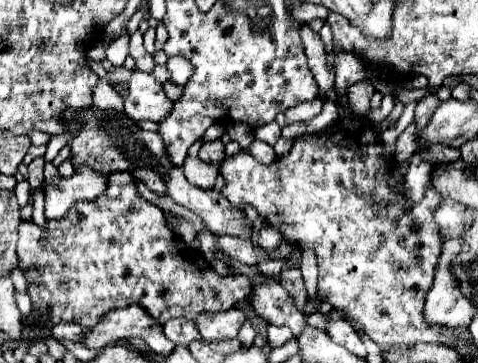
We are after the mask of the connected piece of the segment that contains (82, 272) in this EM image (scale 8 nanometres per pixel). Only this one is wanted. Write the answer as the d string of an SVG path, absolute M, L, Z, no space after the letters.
M118 171L118 173L112 173L110 181L108 181L108 187L102 195L98 195L96 199L90 199L90 201L78 201L76 205L70 207L70 211L62 217L62 219L56 219L56 221L46 221L46 227L40 229L32 219L30 221L22 221L20 225L20 239L18 239L18 259L20 259L20 269L22 273L28 273L30 269L36 269L38 271L38 279L34 281L26 281L26 291L32 299L32 313L28 315L28 325L30 327L40 327L40 329L52 329L54 325L58 323L78 323L82 327L88 327L92 329L110 309L122 309L126 305L140 305L144 307L160 325L166 323L168 319L172 317L184 317L188 321L194 321L198 313L218 313L218 311L226 311L226 309L232 309L236 303L240 303L242 299L246 299L252 291L252 285L250 285L250 279L246 275L238 275L238 277L218 277L216 271L208 265L208 261L204 259L204 255L198 251L198 249L192 249L190 245L186 245L182 241L182 237L178 237L166 223L166 217L164 217L164 211L152 203L148 203L146 199L142 199L138 193L136 193L136 187L132 183L132 177L130 173L124 173L124 171Z

